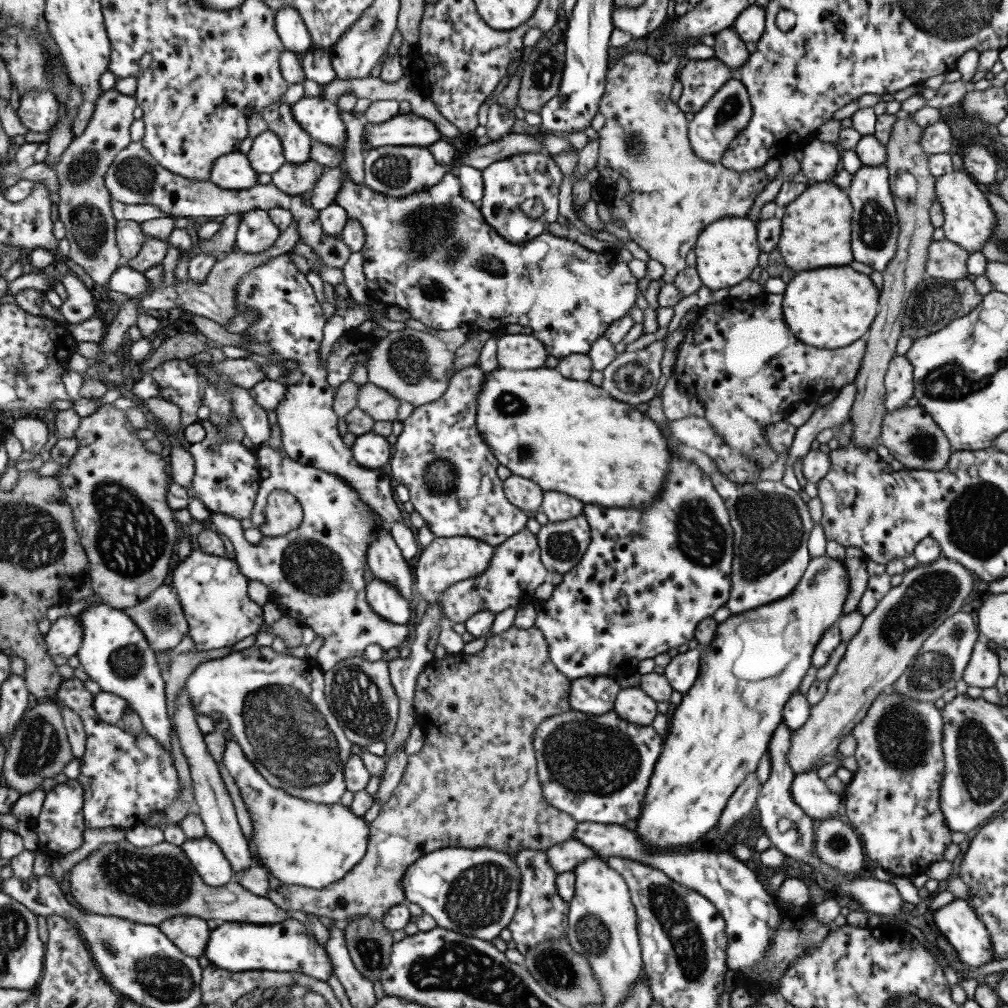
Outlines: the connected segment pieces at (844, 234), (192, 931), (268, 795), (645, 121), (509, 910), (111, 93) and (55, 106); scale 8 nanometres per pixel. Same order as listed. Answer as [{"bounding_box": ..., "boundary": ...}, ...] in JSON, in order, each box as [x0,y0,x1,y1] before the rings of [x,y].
[{"bounding_box":[776,180,853,272],"boundary":[[[831,180],[811,183],[784,207],[779,210],[781,232],[776,249],[780,252],[785,266],[797,272],[797,270],[811,270],[811,268],[848,265],[853,260],[850,249],[852,209],[846,190],[839,188]]]},{"bounding_box":[157,914,209,959],"boundary":[[[185,914],[167,919],[157,929],[183,954],[195,959],[203,955],[209,939],[206,922]]]},{"bounding_box":[221,738,368,889],"boundary":[[[233,738],[225,740],[221,758],[251,821],[252,832],[246,842],[249,854],[255,864],[260,862],[280,884],[323,889],[342,879],[364,856],[368,823],[351,814],[348,807],[340,803],[320,805],[273,788],[246,759]]]},{"bounding_box":[594,53,768,283],"boundary":[[[627,53],[613,64],[613,68],[607,70],[604,91],[598,106],[598,111],[604,116],[604,125],[602,129],[597,132],[599,141],[595,170],[598,172],[598,179],[594,187],[599,191],[601,200],[608,206],[608,212],[612,221],[627,230],[630,240],[633,241],[634,245],[637,244],[639,248],[642,248],[648,254],[648,258],[656,260],[663,265],[665,272],[659,278],[661,283],[671,283],[675,274],[683,270],[683,267],[686,266],[685,254],[687,254],[691,248],[694,248],[694,242],[698,234],[708,224],[724,217],[746,217],[749,208],[751,208],[750,206],[752,205],[753,199],[758,196],[768,183],[763,167],[754,168],[753,170],[744,170],[743,172],[735,172],[734,170],[729,170],[719,162],[705,162],[693,154],[687,138],[686,124],[688,121],[683,115],[684,112],[679,110],[678,106],[669,99],[669,91],[671,90],[671,86],[677,82],[678,76],[679,73],[677,72],[675,59],[663,64],[662,62],[656,62],[652,57],[643,53]]]},{"bounding_box":[402,847,520,941],"boundary":[[[479,847],[478,849],[465,849],[465,848],[442,848],[428,852],[423,856],[420,856],[415,862],[412,862],[408,867],[404,875],[402,876],[402,892],[405,895],[405,901],[416,904],[421,911],[425,914],[429,914],[429,917],[433,918],[435,925],[438,928],[454,931],[461,935],[469,935],[472,938],[479,938],[483,941],[492,941],[496,937],[499,937],[499,933],[504,928],[507,929],[513,913],[515,913],[517,907],[518,893],[520,887],[520,870],[514,861],[514,858],[507,855],[506,852],[496,851],[489,847]]]},{"bounding_box":[55,88,135,288],"boundary":[[[114,88],[104,90],[85,132],[75,136],[55,166],[60,180],[58,216],[70,242],[69,257],[104,288],[109,286],[111,276],[125,261],[116,237],[118,221],[113,214],[112,196],[105,175],[119,152],[131,144],[135,106],[134,95],[121,94]]]},{"bounding_box":[17,89,60,132],"boundary":[[[31,89],[19,97],[17,116],[27,129],[51,132],[59,124],[60,102],[53,91]]]}]

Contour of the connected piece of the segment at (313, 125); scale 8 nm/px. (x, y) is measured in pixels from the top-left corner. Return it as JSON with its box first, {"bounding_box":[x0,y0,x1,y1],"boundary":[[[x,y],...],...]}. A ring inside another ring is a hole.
{"bounding_box":[291,96,345,158],"boundary":[[[304,96],[291,104],[291,114],[295,122],[299,124],[313,141],[330,146],[334,150],[335,148],[340,150],[340,152],[343,152],[344,158],[345,127],[341,119],[339,119],[338,108],[335,104],[332,104],[321,96],[313,98]]]}

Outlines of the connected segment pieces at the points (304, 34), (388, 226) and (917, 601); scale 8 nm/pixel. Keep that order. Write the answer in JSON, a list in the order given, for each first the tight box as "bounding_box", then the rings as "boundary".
[{"bounding_box":[273,6,311,54],"boundary":[[[290,6],[275,10],[273,26],[285,51],[305,54],[310,50],[311,39],[299,14]]]},{"bounding_box":[334,171,637,359],"boundary":[[[455,171],[444,174],[443,178],[437,184],[430,186],[429,189],[410,194],[405,198],[393,198],[379,194],[367,188],[364,184],[351,182],[350,178],[348,178],[345,179],[343,187],[339,189],[334,202],[342,206],[341,208],[347,214],[347,219],[351,218],[351,220],[359,221],[364,230],[364,245],[360,250],[364,260],[362,262],[362,271],[373,300],[379,300],[387,306],[397,306],[397,308],[408,312],[413,320],[417,320],[423,326],[433,328],[433,330],[451,330],[451,328],[461,326],[464,322],[473,325],[473,327],[480,327],[487,334],[492,334],[492,331],[497,329],[502,322],[505,324],[519,324],[522,327],[529,326],[531,328],[530,334],[543,343],[548,356],[560,359],[568,354],[586,354],[592,342],[605,332],[609,324],[627,315],[627,310],[635,305],[637,279],[631,275],[627,263],[622,261],[619,255],[615,255],[614,258],[613,256],[605,256],[602,252],[591,251],[575,243],[575,241],[567,239],[567,237],[558,237],[549,232],[541,233],[524,243],[507,242],[485,222],[481,217],[481,213],[479,213],[477,205],[462,197]]]},{"bounding_box":[787,557,971,774],"boundary":[[[938,557],[933,563],[920,564],[911,569],[907,569],[902,573],[902,581],[895,587],[890,589],[879,599],[879,602],[875,605],[875,608],[863,617],[862,623],[858,628],[858,631],[848,640],[845,651],[841,656],[838,664],[835,667],[834,674],[827,680],[827,688],[825,695],[810,707],[810,713],[807,720],[790,734],[790,745],[787,751],[787,764],[791,767],[793,774],[801,774],[805,771],[811,770],[815,765],[819,764],[819,760],[826,754],[835,754],[836,746],[845,736],[845,733],[851,732],[852,728],[865,716],[867,709],[870,707],[870,703],[875,700],[878,695],[885,692],[899,678],[899,675],[907,668],[907,665],[911,662],[911,659],[915,656],[917,650],[921,646],[921,643],[935,630],[948,616],[955,614],[957,611],[963,609],[963,604],[966,600],[967,594],[971,590],[971,574],[970,570],[967,570],[964,566],[957,564],[957,562],[949,561],[947,558]]]}]

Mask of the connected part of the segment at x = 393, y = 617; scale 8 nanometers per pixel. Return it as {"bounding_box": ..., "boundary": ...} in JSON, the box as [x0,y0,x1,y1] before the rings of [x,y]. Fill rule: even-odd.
{"bounding_box":[364,577,411,625],"boundary":[[[373,577],[366,582],[364,589],[365,600],[377,616],[393,625],[407,624],[407,620],[411,618],[409,602],[392,584]]]}

